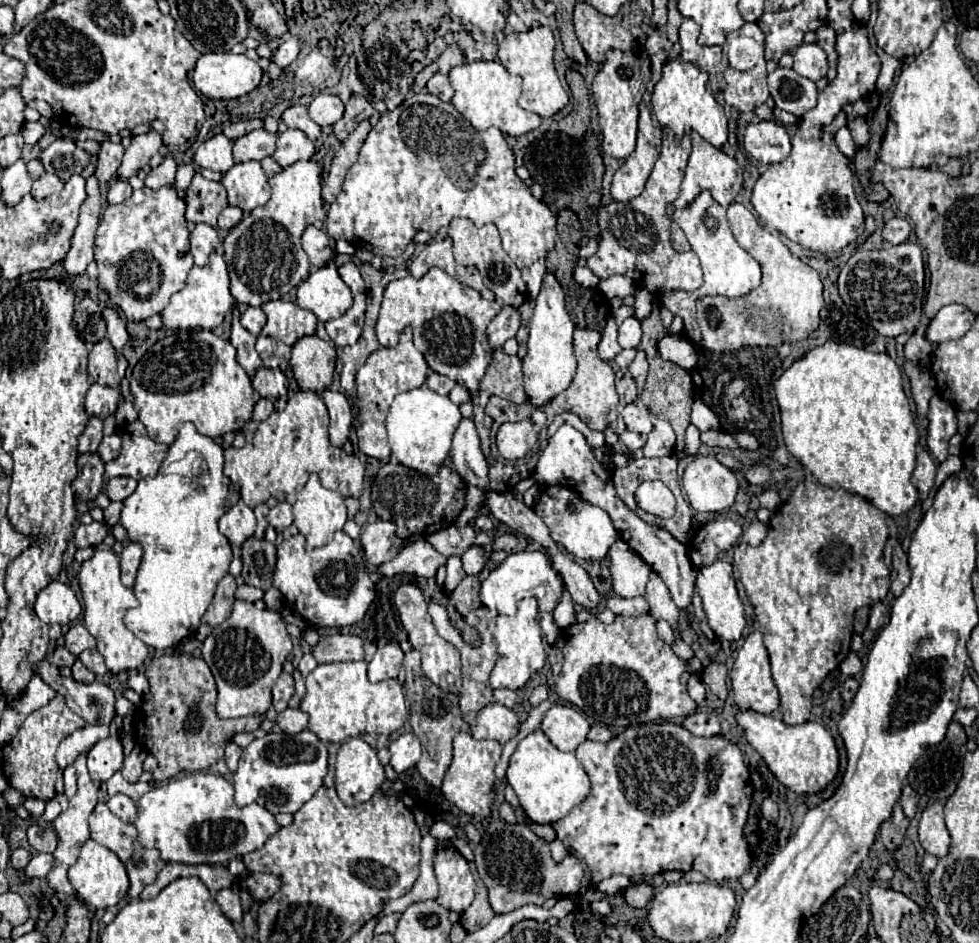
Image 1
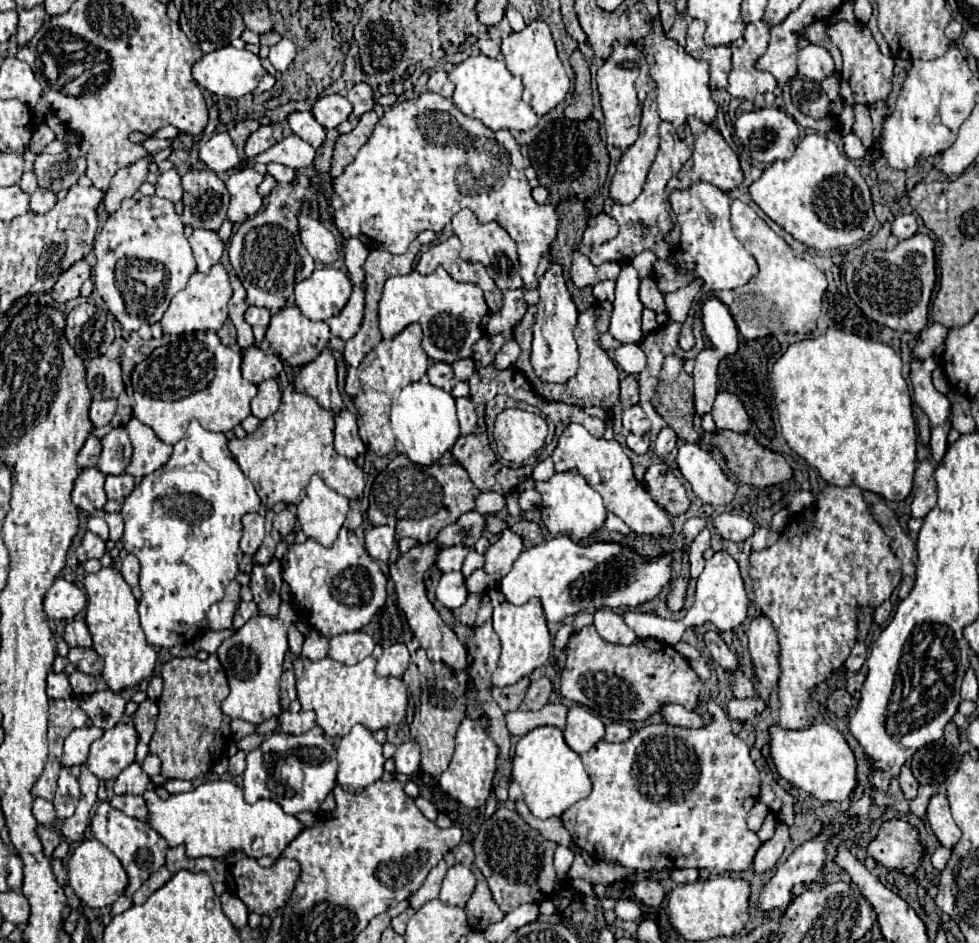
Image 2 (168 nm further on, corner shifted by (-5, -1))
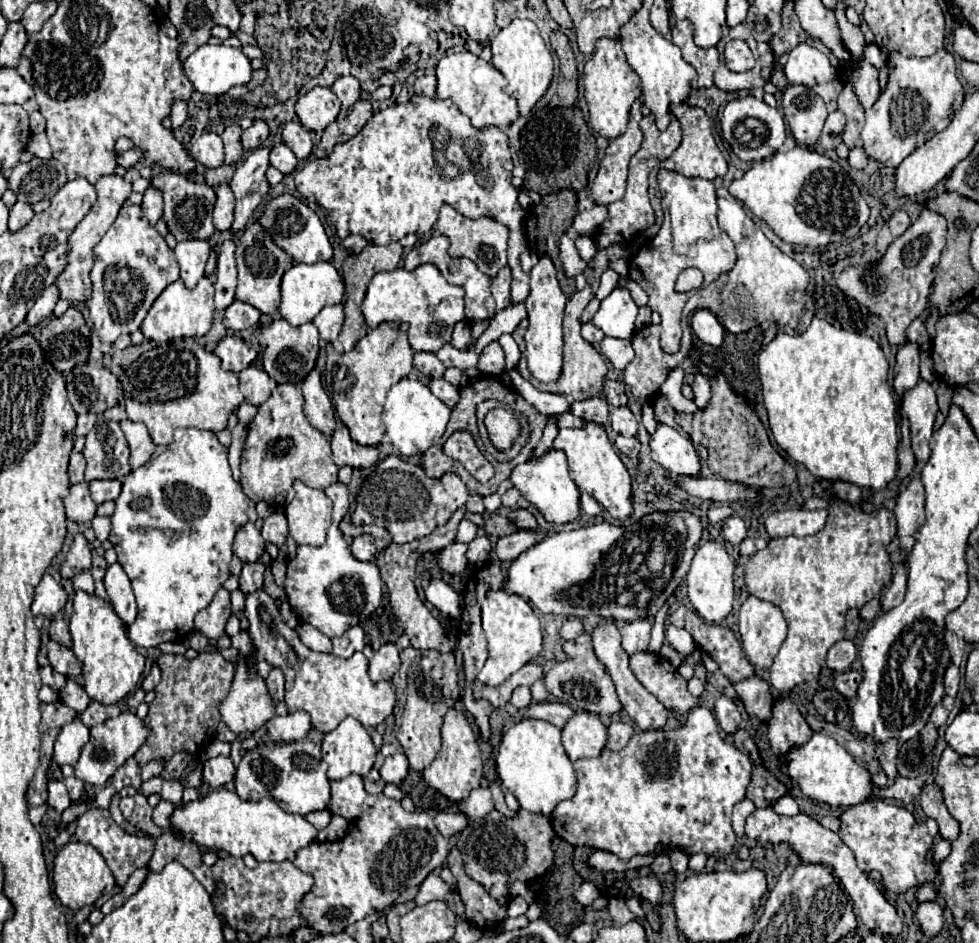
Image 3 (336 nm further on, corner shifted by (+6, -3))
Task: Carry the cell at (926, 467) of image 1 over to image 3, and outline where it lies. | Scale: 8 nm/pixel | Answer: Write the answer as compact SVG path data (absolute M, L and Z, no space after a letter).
M912 480L904 492L900 492L894 508L896 520L898 520L898 538L900 548L910 554L916 528L924 524L924 486L920 480Z

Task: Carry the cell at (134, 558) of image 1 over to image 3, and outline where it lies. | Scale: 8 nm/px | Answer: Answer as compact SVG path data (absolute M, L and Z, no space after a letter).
M118 562L112 564L106 570L104 586L106 586L106 592L110 596L114 612L124 620L124 624L132 624L132 620L136 620L138 610L136 610L136 602L134 602L130 580L128 580L124 568Z

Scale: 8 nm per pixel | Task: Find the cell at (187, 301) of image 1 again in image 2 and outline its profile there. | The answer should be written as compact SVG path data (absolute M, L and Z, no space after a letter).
M215 264L209 274L195 272L189 278L189 284L185 290L177 292L167 308L167 312L161 318L161 326L165 334L182 335L184 333L197 332L197 330L219 330L227 320L227 304L231 300L231 282L229 272L223 264Z

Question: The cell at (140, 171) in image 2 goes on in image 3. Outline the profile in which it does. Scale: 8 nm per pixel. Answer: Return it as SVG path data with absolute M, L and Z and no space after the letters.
M102 176L96 182L96 192L98 192L98 200L92 206L92 210L82 218L82 222L74 228L72 236L68 238L68 264L64 268L64 272L56 278L56 286L62 300L68 300L72 304L80 304L86 302L88 296L92 294L92 280L90 280L90 270L92 270L92 248L100 242L100 238L104 236L104 232L112 226L112 222L118 216L118 210L122 208L124 200L128 200L128 196L132 194L132 186L122 178L122 176Z

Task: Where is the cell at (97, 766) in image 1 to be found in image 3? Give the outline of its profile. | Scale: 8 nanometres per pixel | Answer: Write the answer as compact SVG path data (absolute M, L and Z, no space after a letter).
M122 712L118 718L110 718L104 724L90 728L90 740L84 744L80 758L74 764L76 778L80 778L92 786L104 786L114 776L114 772L130 756L134 756L138 752L138 748L144 744L148 734L150 734L150 728L134 712Z

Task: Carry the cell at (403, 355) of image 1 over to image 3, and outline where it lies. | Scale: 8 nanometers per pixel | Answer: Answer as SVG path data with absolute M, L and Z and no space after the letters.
M382 322L374 330L370 330L350 352L328 352L326 358L326 390L330 392L336 412L344 426L350 430L354 442L362 446L378 446L384 436L382 412L380 406L398 380L406 378L412 370L412 354L414 350L406 338L406 326Z

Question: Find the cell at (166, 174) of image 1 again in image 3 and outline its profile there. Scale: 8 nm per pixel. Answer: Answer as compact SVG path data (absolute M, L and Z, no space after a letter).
M150 186L144 192L144 200L142 200L142 212L148 216L148 222L154 226L160 216L162 216L162 192L156 190L154 186Z

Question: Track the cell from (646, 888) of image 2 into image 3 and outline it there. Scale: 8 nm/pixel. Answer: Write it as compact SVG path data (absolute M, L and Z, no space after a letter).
M644 876L644 878L634 878L630 882L634 894L638 894L640 898L646 898L652 904L660 904L662 900L662 886L654 876Z

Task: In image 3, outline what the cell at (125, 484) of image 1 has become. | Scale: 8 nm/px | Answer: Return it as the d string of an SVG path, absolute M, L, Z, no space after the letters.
M92 480L90 484L90 494L96 504L102 504L106 500L116 500L120 494L122 484L118 480Z

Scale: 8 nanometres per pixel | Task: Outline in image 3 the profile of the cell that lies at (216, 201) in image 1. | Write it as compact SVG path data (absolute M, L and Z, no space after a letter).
M164 172L152 178L152 184L162 190L164 196L164 222L170 230L170 234L176 238L176 242L182 240L208 240L214 234L214 224L212 224L212 210L216 202L214 190L198 180L192 180L188 176L176 174L176 172Z

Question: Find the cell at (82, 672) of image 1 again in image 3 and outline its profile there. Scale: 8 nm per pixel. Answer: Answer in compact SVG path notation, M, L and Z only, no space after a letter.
M68 680L60 690L58 690L58 694L60 694L60 702L62 704L68 704L72 710L76 710L78 714L80 712L84 712L84 708L88 708L88 704L90 704L90 698L88 698L88 694L84 692L84 688L78 684L78 682L74 682L74 680Z

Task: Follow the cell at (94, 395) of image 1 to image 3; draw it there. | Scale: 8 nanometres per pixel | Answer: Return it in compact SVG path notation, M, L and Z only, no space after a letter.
M82 414L82 416L78 416L78 426L76 426L74 434L76 436L86 436L94 428L94 424L96 424L96 416L94 414Z

